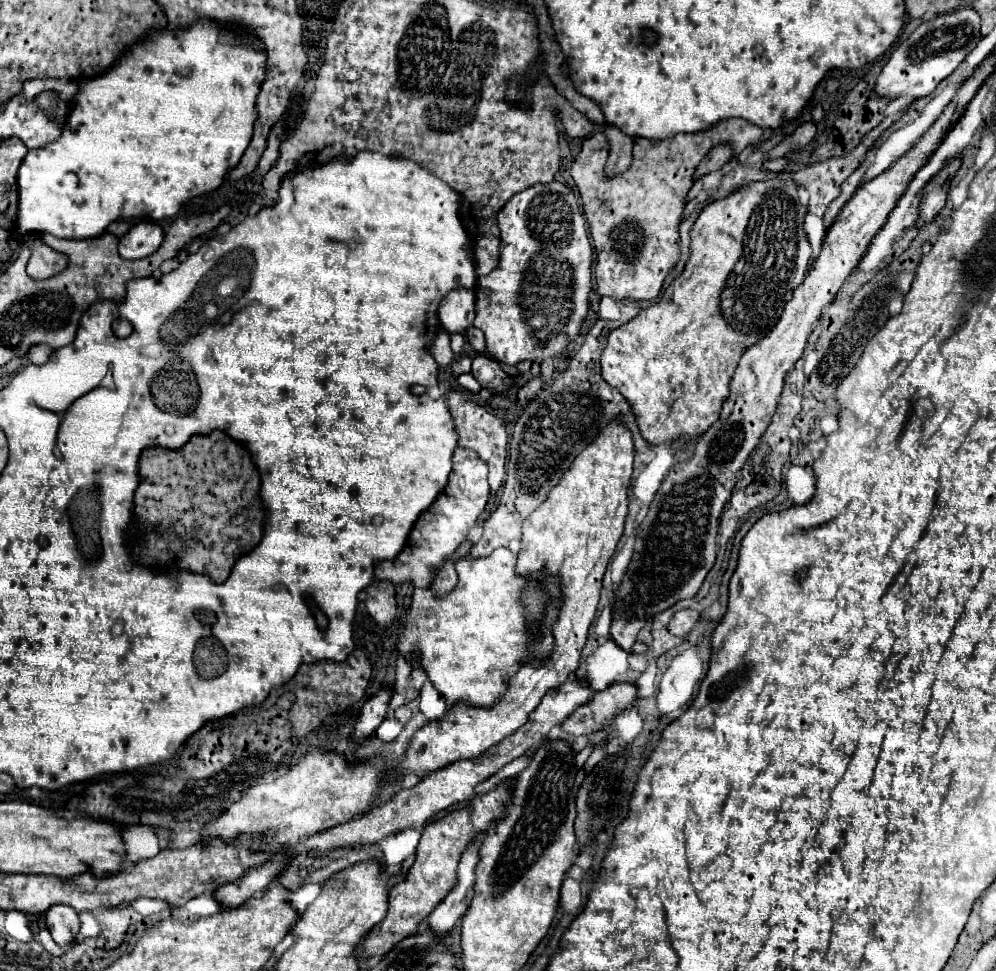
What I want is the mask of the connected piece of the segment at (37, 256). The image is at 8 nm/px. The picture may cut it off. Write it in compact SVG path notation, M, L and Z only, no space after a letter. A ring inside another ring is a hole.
M26 234L22 238L22 246L26 246L32 252L30 262L28 262L28 274L34 280L46 280L46 278L66 270L66 266L68 266L68 256L62 252L56 252L54 248L44 244L38 234Z

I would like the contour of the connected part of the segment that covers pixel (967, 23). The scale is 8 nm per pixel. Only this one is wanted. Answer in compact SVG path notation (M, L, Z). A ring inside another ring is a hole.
M960 8L948 14L940 14L928 22L922 22L890 56L882 68L874 92L882 98L924 98L936 90L936 86L950 76L966 54L980 40L980 16L972 8Z

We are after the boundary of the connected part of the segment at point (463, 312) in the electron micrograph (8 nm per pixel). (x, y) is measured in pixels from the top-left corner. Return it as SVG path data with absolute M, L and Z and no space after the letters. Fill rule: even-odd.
M454 290L440 302L440 322L450 334L466 332L476 316L474 290Z

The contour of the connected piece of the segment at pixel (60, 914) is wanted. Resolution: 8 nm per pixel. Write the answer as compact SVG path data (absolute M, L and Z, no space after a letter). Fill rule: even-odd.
M56 904L54 908L48 908L48 912L44 914L44 920L48 924L52 938L60 946L70 946L80 930L78 914L64 904Z

